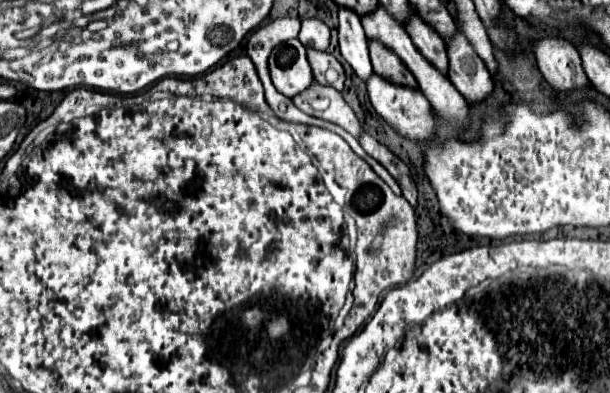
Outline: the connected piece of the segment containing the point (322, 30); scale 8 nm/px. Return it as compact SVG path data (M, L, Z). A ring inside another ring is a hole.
M304 18L298 38L304 42L304 46L326 50L330 42L330 28L320 18Z

